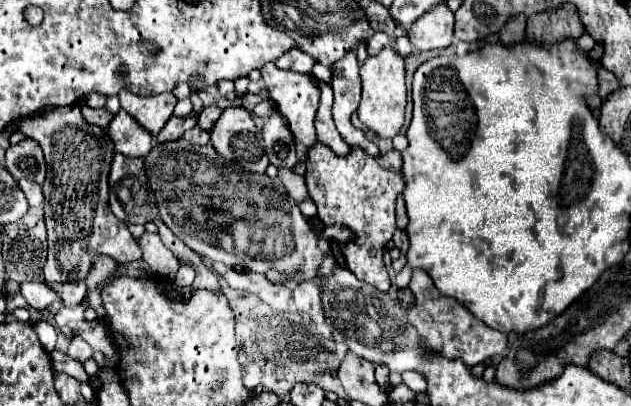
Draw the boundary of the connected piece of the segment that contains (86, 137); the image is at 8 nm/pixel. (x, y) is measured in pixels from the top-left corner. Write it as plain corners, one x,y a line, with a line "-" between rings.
70,105
26,117
18,123
18,131
42,145
46,143
48,175
42,193
48,257
44,279
48,283
84,279
98,255
108,255
120,265
138,261
142,257
138,241
130,235
126,223
118,221
108,207
108,173
114,147
106,137
106,129
88,125
80,113
80,105

